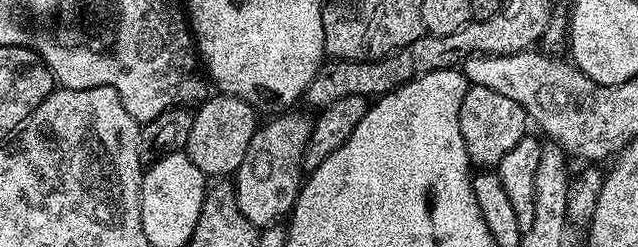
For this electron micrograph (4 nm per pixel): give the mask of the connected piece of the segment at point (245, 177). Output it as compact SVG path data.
M289 109L284 113L277 113L270 123L262 122L251 137L251 145L247 145L247 153L235 172L235 190L237 193L237 204L247 217L247 221L258 229L264 229L278 222L277 218L288 216L293 210L297 193L303 182L303 164L305 162L305 146L313 132L313 119L305 116L298 109Z

